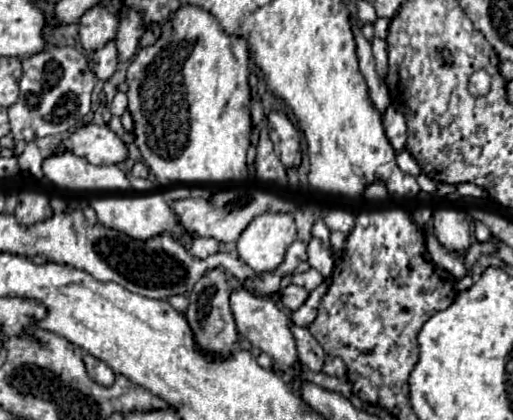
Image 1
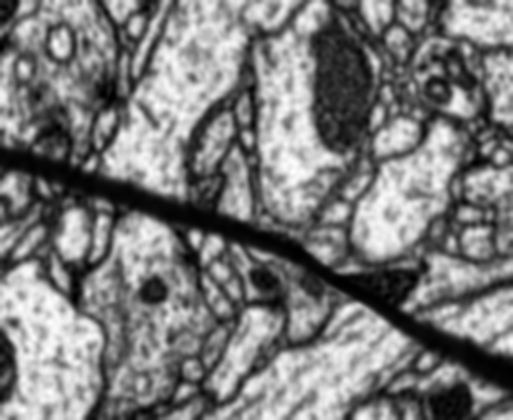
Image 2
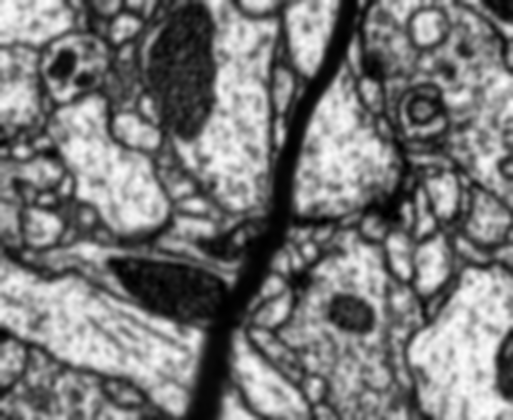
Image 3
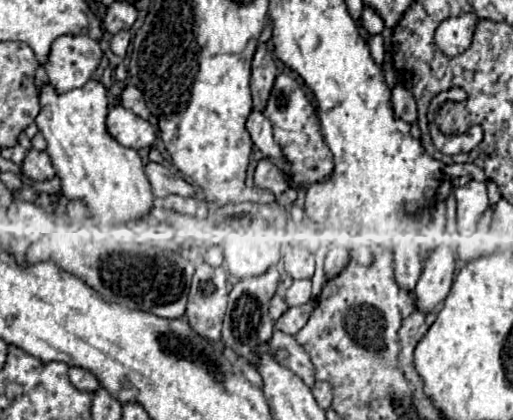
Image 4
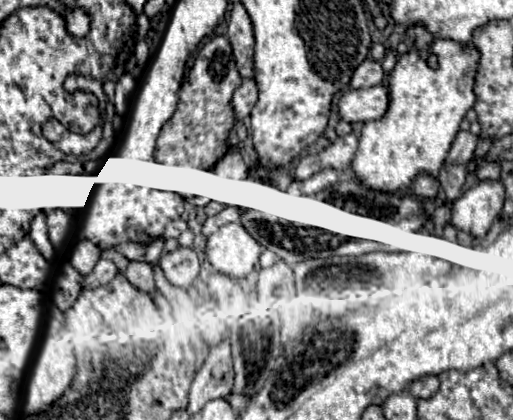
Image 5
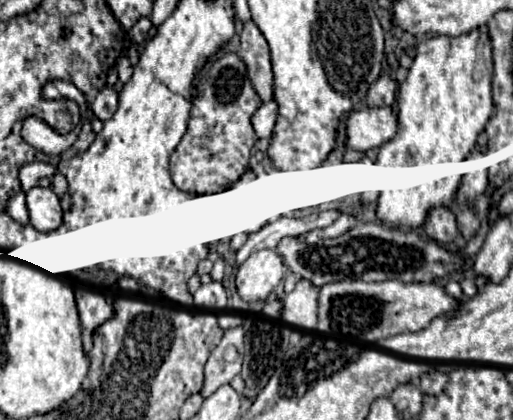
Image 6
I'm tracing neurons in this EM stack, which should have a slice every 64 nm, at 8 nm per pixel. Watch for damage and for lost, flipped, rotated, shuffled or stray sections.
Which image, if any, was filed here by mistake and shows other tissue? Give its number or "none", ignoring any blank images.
none

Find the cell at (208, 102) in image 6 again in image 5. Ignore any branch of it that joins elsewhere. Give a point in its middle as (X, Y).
(196, 137)

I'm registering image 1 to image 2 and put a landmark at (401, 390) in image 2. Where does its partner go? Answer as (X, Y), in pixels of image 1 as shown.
(123, 396)

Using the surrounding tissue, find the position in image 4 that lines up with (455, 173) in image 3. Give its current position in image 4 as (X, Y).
(486, 181)

